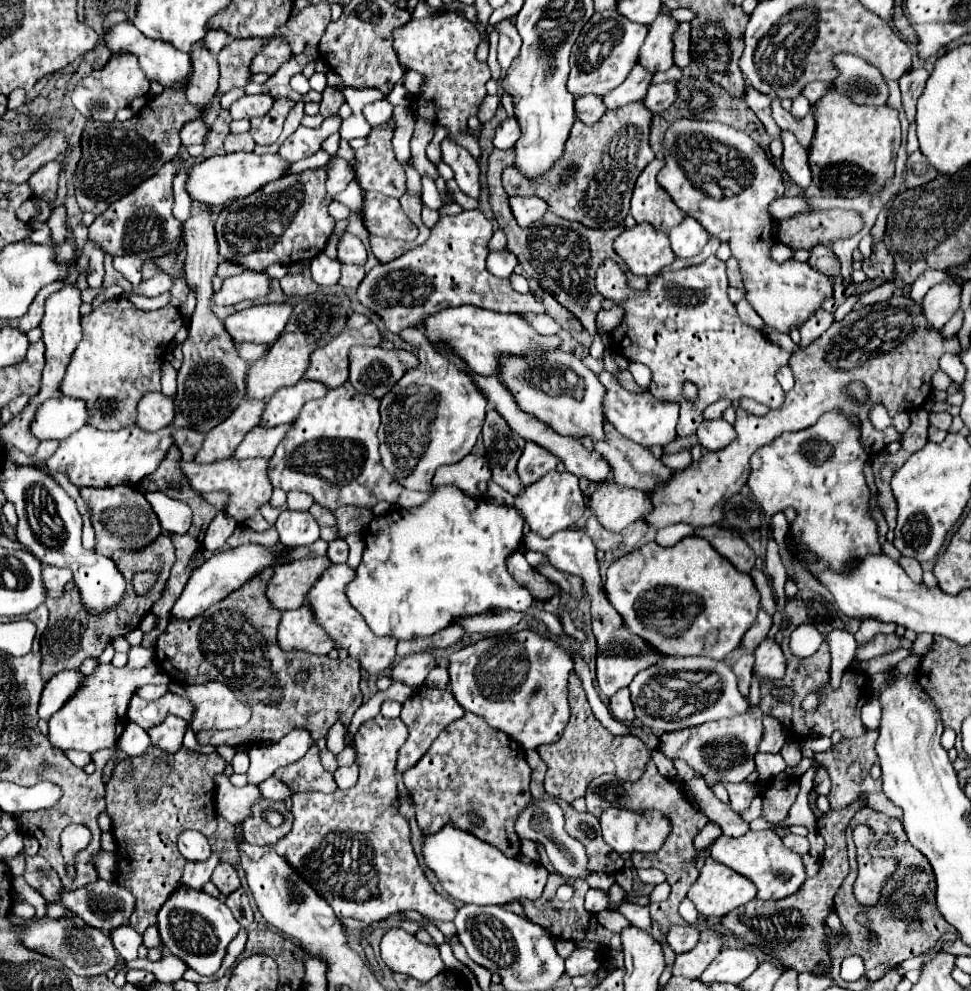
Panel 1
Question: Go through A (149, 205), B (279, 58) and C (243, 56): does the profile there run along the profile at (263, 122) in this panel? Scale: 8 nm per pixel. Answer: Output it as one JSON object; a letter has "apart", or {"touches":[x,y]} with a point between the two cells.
{"A":"apart","B":"apart","C":"apart"}

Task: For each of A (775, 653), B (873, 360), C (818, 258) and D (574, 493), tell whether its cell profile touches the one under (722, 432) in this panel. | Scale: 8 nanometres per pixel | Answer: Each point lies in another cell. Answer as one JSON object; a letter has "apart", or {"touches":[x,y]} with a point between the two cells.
{"A":"apart","B":{"touches":[728,445]},"C":"apart","D":"apart"}

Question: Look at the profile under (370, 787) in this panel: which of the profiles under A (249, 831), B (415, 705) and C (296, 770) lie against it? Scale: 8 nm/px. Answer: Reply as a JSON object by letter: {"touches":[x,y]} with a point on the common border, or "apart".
{"A":{"touches":[276,841]},"B":{"touches":[402,743]},"C":{"touches":[316,791]}}

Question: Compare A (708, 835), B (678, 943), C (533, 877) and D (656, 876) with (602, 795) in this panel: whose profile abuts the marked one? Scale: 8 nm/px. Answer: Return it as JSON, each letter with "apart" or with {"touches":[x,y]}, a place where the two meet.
{"A":{"touches":[695,836]},"B":{"touches":[673,924]},"C":"apart","D":{"touches":[653,867]}}

